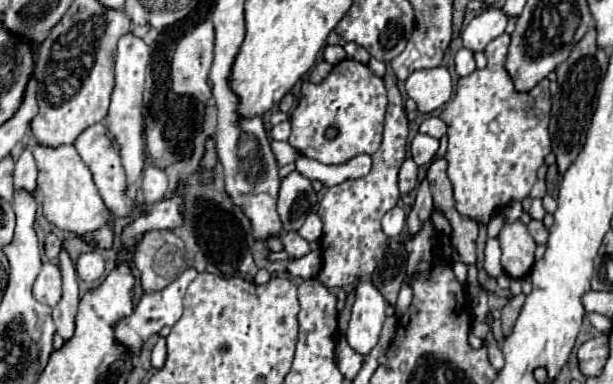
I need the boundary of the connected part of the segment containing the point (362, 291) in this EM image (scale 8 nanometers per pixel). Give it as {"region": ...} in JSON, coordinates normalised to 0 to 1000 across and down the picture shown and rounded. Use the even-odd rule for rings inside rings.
{"region":[[[604,729],[584,740],[581,766],[584,776],[574,797],[574,828],[564,859],[564,885],[581,917],[600,922],[617,896],[617,875],[630,833],[630,786]]]}

